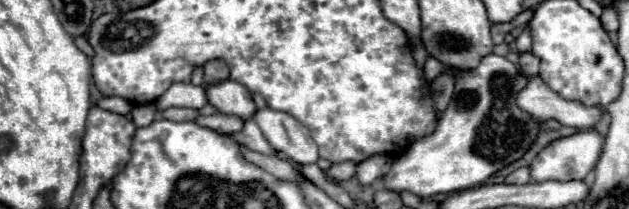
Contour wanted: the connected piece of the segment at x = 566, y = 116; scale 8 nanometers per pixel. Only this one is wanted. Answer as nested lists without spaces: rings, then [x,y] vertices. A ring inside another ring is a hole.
[[[540,77],[530,79],[530,83],[518,93],[516,103],[538,123],[556,119],[558,123],[576,129],[592,127],[604,115],[604,109],[600,107],[586,107],[578,101],[566,101],[558,97],[550,87],[544,85]]]

